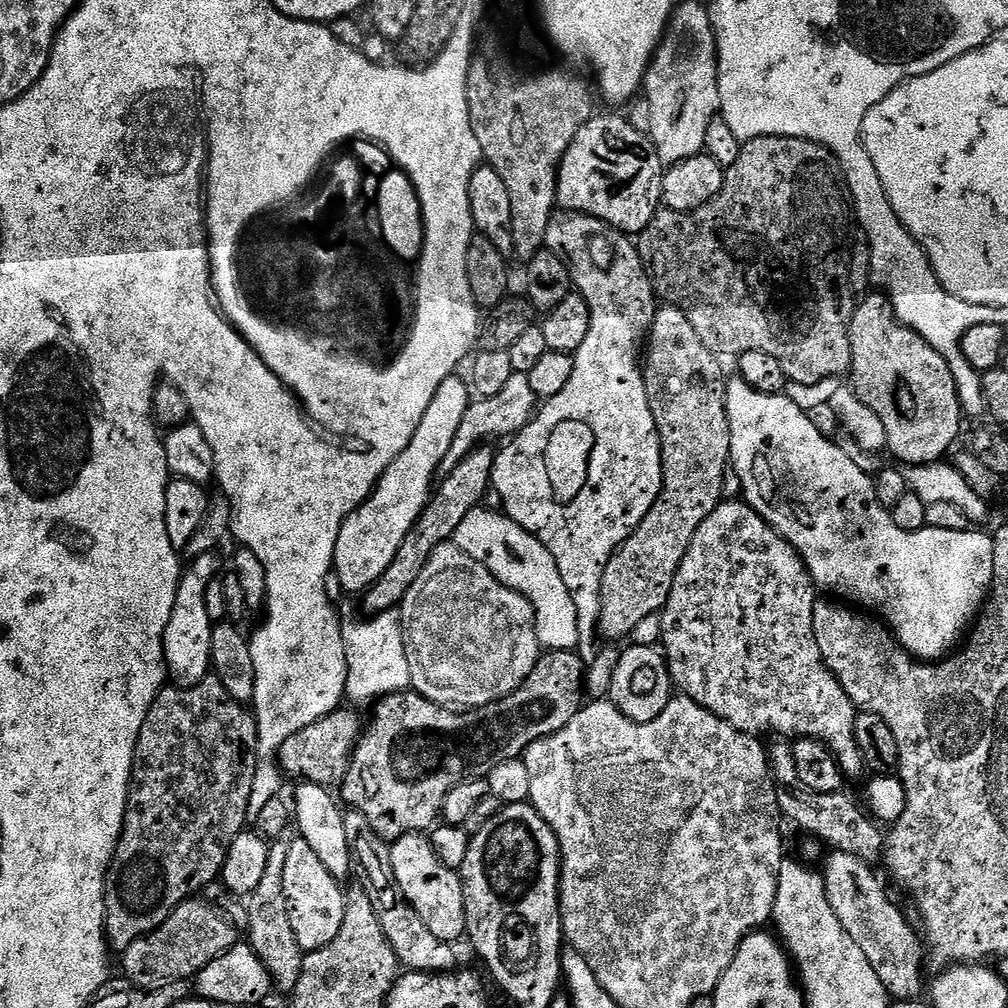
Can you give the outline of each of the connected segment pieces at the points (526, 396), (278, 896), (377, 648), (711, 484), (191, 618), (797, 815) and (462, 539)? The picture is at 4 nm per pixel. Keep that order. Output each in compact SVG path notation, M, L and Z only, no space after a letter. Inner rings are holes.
M513 372L510 382L506 382L506 387L498 390L498 394L476 398L471 401L462 414L462 422L458 425L458 434L454 434L454 442L450 442L450 450L446 450L446 458L442 458L439 475L446 477L466 454L481 447L485 442L492 442L495 436L511 438L520 432L532 420L537 411L538 401L534 394L534 389L530 387L530 378L527 372Z
M289 827L282 830L268 845L270 858L266 858L266 871L259 885L246 898L248 904L248 936L247 943L251 944L254 954L266 966L272 979L273 989L277 993L290 994L294 986L298 986L298 974L302 974L302 962L306 955L303 948L298 946L298 938L294 938L294 930L290 927L288 899L282 886L282 874L286 871L287 852L290 844L296 839L295 831Z
M399 611L379 612L377 616L363 619L345 619L340 626L346 654L344 695L349 701L353 700L353 705L371 705L381 696L389 696L392 692L407 692L412 688Z
M657 307L652 317L652 329L648 331L646 355L642 360L642 371L646 382L646 398L650 398L650 410L656 419L656 429L662 446L662 490L650 506L650 514L642 518L638 530L630 534L626 542L610 558L602 574L602 610L598 632L605 641L620 642L640 628L648 619L664 611L678 574L682 558L702 522L722 503L724 475L729 475L732 451L730 450L730 422L726 414L726 375L721 357L710 351L706 342L698 338L694 326L682 314L680 308Z
M218 550L207 551L192 560L181 575L178 590L175 592L174 608L170 612L166 633L163 635L165 673L177 688L189 689L211 673L212 632L214 623L206 609L206 588L224 566Z
M781 783L778 788L780 811L787 823L789 820L792 824L801 824L808 834L829 849L854 854L854 858L862 858L872 864L881 859L885 833L882 830L880 832L881 827L877 821L860 804L861 809L844 792L818 794L807 790L801 791L795 783L792 784Z
M481 506L462 518L454 542L470 554L474 562L482 562L498 582L514 592L521 592L531 602L536 612L536 633L541 649L553 652L579 649L578 610L574 610L574 598L570 598L570 590L566 590L566 582L562 574L558 574L555 558L536 536L522 530L522 526L505 516L503 511L491 512L488 506Z

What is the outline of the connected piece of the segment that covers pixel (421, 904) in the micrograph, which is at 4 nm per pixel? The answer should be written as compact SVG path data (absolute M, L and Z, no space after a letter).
M411 832L391 841L390 862L394 866L394 878L408 905L416 911L418 918L442 942L455 945L456 940L464 940L468 931L466 922L466 902L464 901L464 881L455 868L448 868L434 854L434 846L427 835Z

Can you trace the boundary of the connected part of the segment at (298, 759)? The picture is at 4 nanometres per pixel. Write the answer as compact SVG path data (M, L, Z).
M341 706L336 711L318 718L318 722L310 722L310 726L298 730L298 734L286 738L282 742L278 763L285 777L293 781L306 784L317 784L320 788L329 790L343 785L348 773L348 764L352 761L352 752L356 749L356 743L360 741L362 720L351 707Z

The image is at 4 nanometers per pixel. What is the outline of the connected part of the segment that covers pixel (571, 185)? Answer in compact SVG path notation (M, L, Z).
M593 115L591 120L574 134L570 150L560 163L556 203L565 213L593 216L606 222L612 228L625 234L639 234L647 230L656 213L661 211L660 195L666 165L658 158L658 150L653 146L647 131L635 128L620 116Z

